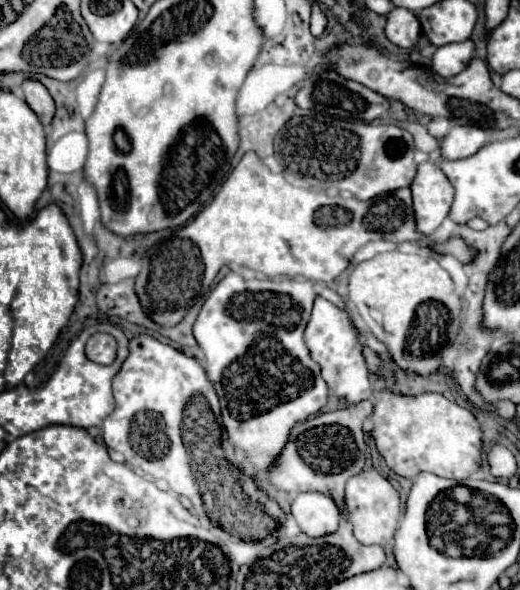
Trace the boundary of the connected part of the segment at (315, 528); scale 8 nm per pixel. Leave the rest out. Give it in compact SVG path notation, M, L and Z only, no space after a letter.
M304 492L292 502L292 516L306 536L320 538L338 530L340 512L332 498L318 492Z

